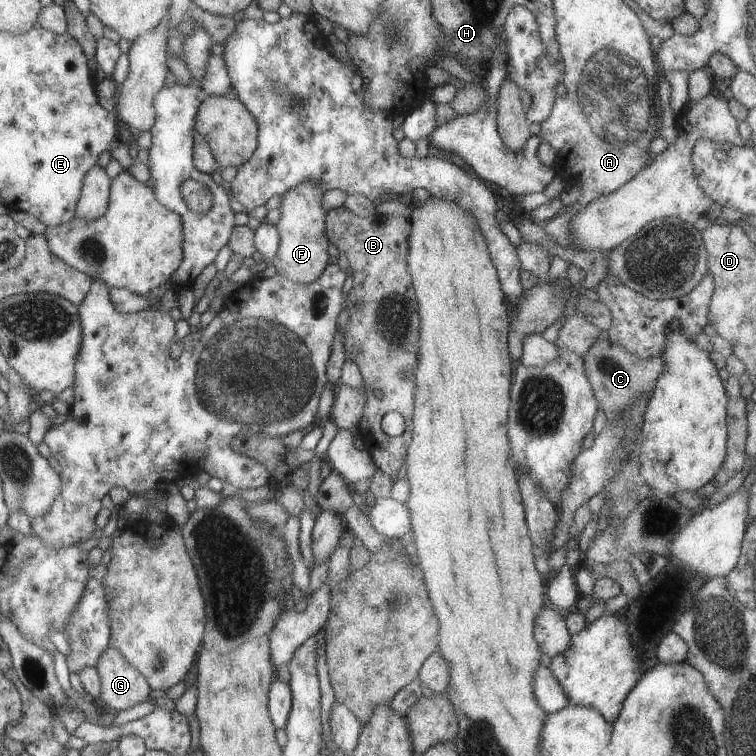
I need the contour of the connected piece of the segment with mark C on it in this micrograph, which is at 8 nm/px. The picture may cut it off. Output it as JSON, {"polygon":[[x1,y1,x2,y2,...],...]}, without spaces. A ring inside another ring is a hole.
{"polygon":[[596,338,582,356,585,376,591,386,593,396,597,400,597,408,600,406,605,424,613,422,619,412,627,406,627,402,639,402,641,398,646,400,653,390,655,380,663,370,661,357,649,356,649,358,637,358,635,354,627,352,619,344,611,342,609,338]]}

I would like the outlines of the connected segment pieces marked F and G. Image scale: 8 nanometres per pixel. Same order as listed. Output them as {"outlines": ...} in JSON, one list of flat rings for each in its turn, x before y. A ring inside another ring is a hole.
{"outlines":[[[299,182,280,196,279,219,275,225,278,230,279,244,275,258,269,264,275,266,276,272,297,284,311,284,331,262,327,254,329,241,326,235,325,216,322,208,324,191,313,182]],[[107,647,94,666,100,678,99,706,121,713,134,704,145,702,151,689,142,674,119,654]]]}

